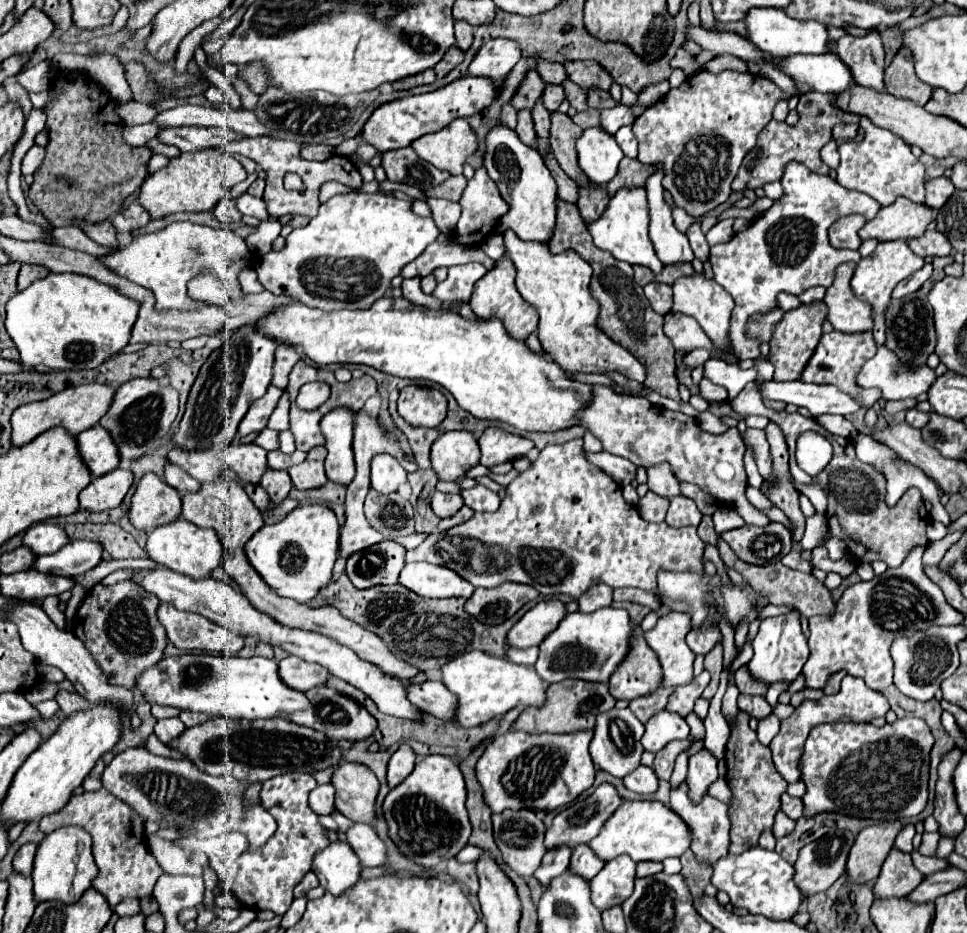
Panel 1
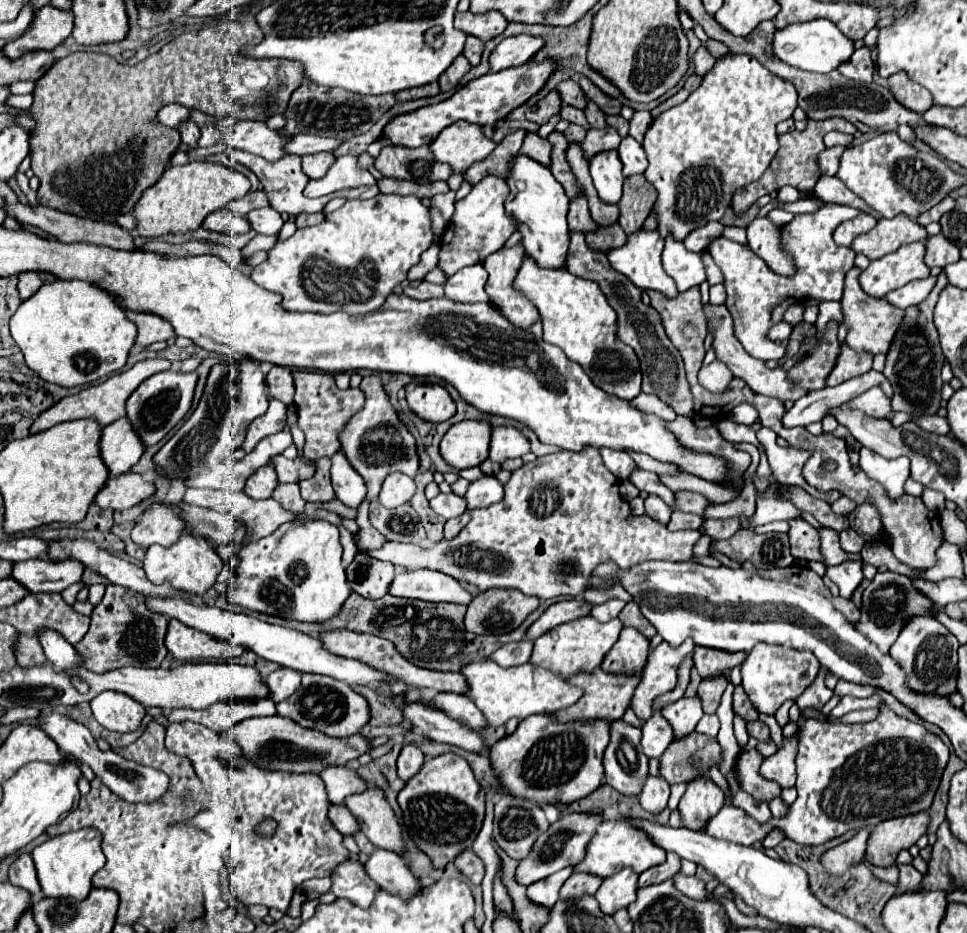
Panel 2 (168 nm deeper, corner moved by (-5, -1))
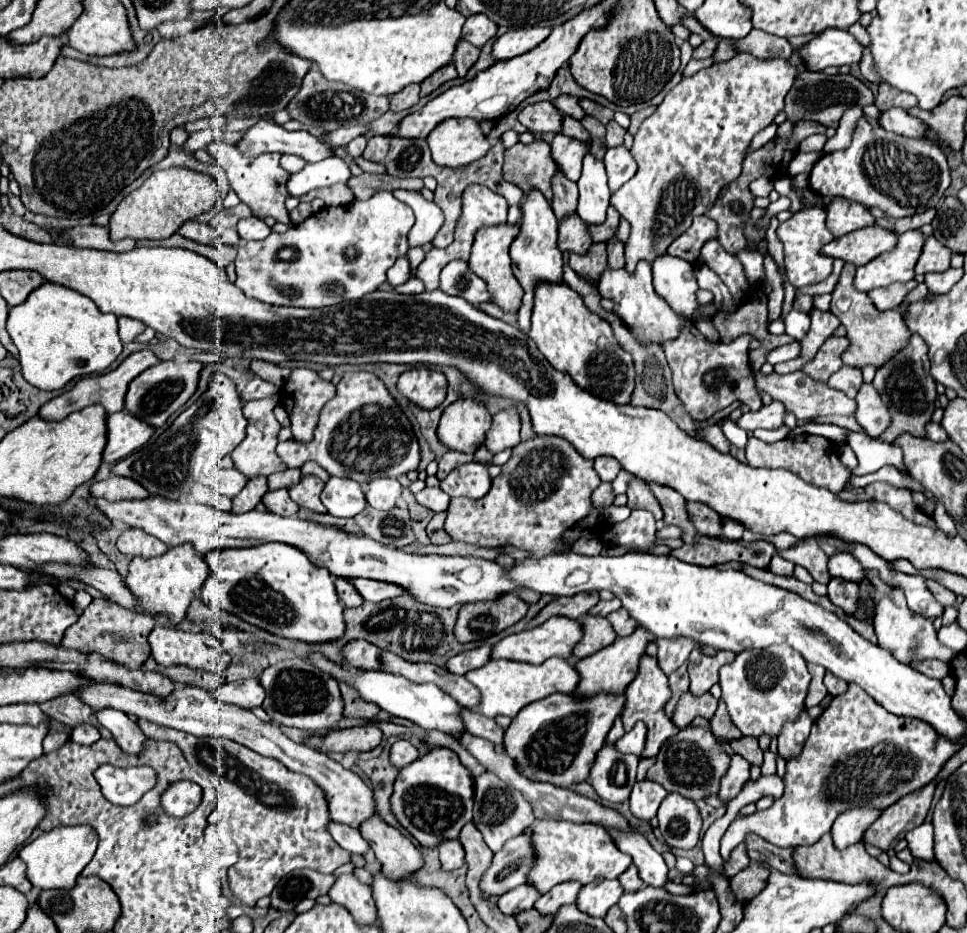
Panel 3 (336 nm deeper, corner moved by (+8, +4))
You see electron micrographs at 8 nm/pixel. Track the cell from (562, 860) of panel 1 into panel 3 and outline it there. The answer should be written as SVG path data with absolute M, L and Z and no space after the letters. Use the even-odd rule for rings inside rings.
M520 885L520 887L516 887L516 889L498 897L498 909L504 915L518 915L520 911L532 909L532 905L538 897L540 897L540 893L534 887Z

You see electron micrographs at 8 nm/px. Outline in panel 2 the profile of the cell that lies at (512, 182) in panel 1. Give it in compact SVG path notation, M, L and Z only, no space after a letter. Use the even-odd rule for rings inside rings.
M515 154L511 158L507 186L511 188L511 192L505 200L505 210L517 226L517 232L523 236L521 244L525 246L525 252L543 268L563 266L569 246L569 230L565 220L569 198L565 194L565 188L553 178L547 166L533 162L533 158L525 158L525 154Z

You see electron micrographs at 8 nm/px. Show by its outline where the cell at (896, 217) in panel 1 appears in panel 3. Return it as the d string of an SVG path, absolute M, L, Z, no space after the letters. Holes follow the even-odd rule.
M876 225L830 241L828 245L822 247L822 255L832 259L842 259L854 265L864 265L876 259L878 255L892 251L896 241L898 235L894 231L886 231L880 225Z

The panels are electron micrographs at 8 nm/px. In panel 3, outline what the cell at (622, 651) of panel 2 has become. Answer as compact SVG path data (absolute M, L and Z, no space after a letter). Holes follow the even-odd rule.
M584 615L578 619L582 625L582 639L580 643L576 643L572 655L576 659L584 659L596 651L600 651L602 647L614 643L616 633L612 631L610 621L606 621L606 617L594 617L594 615Z

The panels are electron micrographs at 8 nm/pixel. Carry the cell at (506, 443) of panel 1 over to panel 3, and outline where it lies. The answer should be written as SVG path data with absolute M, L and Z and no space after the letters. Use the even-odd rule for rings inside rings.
M516 407L502 409L494 415L492 427L486 433L486 449L492 453L512 449L520 443L520 413Z

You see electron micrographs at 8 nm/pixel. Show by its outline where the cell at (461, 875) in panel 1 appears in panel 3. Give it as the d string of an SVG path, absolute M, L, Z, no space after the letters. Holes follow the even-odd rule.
M442 841L438 845L440 851L440 861L442 861L442 869L450 871L450 869L458 869L464 865L464 849L460 845L460 841Z

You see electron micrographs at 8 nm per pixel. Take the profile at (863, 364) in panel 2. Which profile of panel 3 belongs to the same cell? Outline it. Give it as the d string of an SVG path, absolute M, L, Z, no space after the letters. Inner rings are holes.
M844 365L840 371L836 371L836 373L830 377L828 385L830 385L832 389L840 389L842 393L846 393L846 397L854 399L856 393L858 393L858 389L860 389L860 385L862 385L862 371Z

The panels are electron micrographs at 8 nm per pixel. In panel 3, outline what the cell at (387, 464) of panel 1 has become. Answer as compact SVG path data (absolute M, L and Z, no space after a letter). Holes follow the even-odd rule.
M374 479L366 485L364 491L370 507L388 511L396 505L396 499L402 493L402 485L396 479Z

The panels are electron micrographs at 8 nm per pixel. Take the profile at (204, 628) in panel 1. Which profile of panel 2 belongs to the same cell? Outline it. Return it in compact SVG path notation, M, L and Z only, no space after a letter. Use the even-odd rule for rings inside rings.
M175 618L169 620L169 630L165 638L167 650L177 660L233 660L243 654L243 646L233 646L231 642L221 642L217 638L209 638L209 634L201 634Z

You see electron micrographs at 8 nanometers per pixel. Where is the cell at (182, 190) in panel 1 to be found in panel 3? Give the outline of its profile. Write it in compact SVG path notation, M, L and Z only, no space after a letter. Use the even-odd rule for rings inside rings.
M172 167L164 171L152 173L144 185L130 195L126 195L116 211L110 215L110 237L124 239L166 239L174 235L184 221L198 217L200 213L208 211L214 203L220 201L220 191L216 181L210 175L196 173L182 167Z

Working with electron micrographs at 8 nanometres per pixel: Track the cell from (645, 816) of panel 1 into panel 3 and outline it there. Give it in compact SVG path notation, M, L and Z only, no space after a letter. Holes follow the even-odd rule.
M536 821L530 827L530 835L536 861L528 871L526 883L542 895L564 881L578 881L582 885L588 885L604 879L618 879L618 875L632 865L632 859L614 845L604 827L594 823Z

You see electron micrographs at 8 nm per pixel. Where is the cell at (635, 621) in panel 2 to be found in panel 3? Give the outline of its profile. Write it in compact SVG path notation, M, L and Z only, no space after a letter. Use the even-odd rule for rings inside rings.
M624 607L614 611L614 613L610 613L608 621L612 623L612 629L614 629L614 633L618 637L626 637L636 629L636 621L632 621L632 617L628 615L628 611Z

